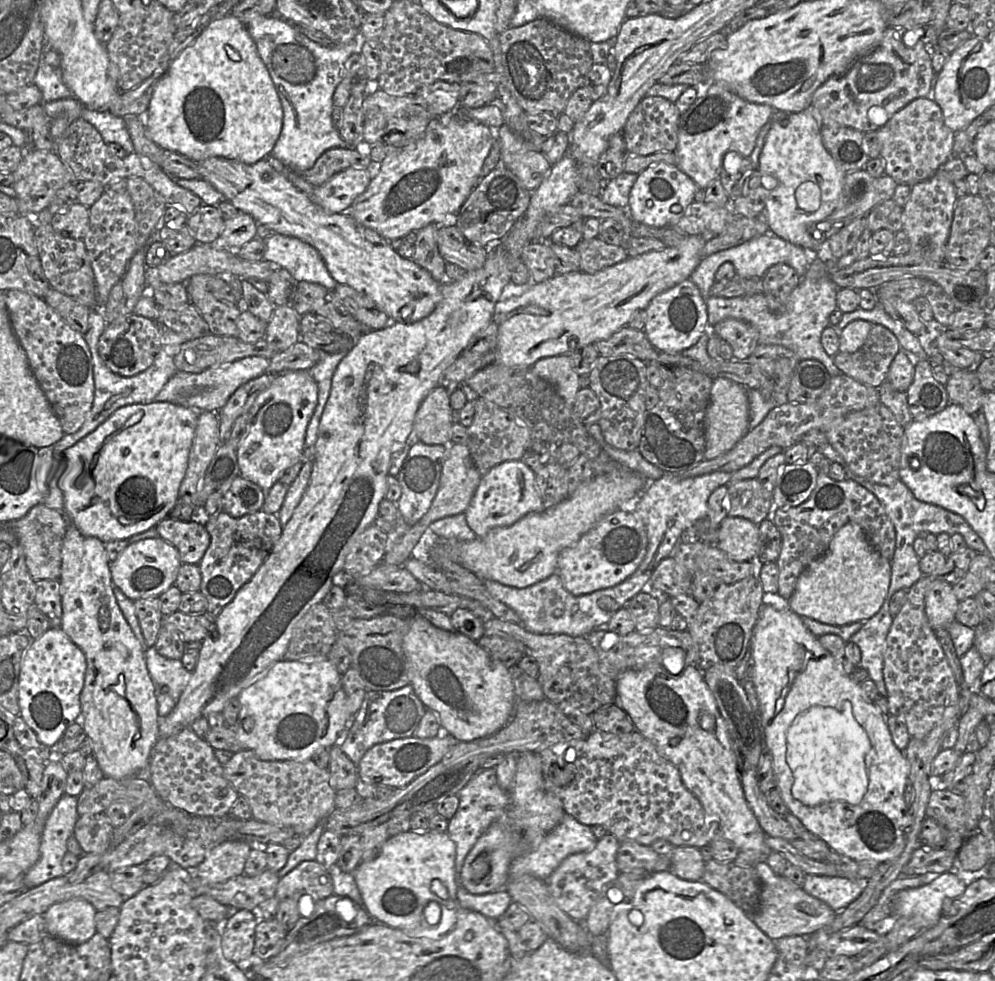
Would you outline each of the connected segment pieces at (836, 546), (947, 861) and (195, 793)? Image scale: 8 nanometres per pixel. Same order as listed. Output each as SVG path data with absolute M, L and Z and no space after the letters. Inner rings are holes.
M847 523L834 535L826 552L800 575L788 600L789 608L802 618L829 625L867 621L884 602L890 584L890 568L890 561L871 545L862 528L856 523Z
M918 847L898 878L917 877L924 874L942 874L957 864L957 854L947 849L924 849Z
M190 728L159 738L151 751L150 782L159 796L171 807L194 816L224 817L239 794L223 775L223 765L209 743Z

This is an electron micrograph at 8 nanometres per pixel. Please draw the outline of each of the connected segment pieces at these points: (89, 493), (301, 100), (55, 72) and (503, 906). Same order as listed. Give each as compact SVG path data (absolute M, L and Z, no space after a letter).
M157 401L149 404L126 405L116 410L72 449L57 473L57 481L62 494L62 513L68 522L73 524L84 536L96 537L101 542L106 543L112 540L128 539L133 535L145 532L168 517L179 498L179 488L188 467L188 458L195 436L198 416L199 412L197 410L169 402Z
M257 17L247 25L248 33L254 40L258 54L266 65L275 85L283 108L283 126L280 136L271 155L284 165L297 172L303 172L313 167L317 159L333 148L347 148L339 131L333 124L333 94L339 83L344 79L344 65L353 53L361 53L366 41L360 32L353 40L337 47L324 47L309 39L296 24L281 17Z
M43 33L43 50L33 84L40 89L43 102L73 97L63 81L60 66L54 68L45 62L45 54L48 49L47 39Z
M459 885L457 897L462 908L478 912L491 920L500 918L512 903L505 888L485 894L472 894Z

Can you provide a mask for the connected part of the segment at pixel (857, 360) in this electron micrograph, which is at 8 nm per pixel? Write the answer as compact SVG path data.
M873 324L864 345L854 353L838 352L835 366L854 380L879 388L887 379L890 365L901 350L896 336L886 327Z

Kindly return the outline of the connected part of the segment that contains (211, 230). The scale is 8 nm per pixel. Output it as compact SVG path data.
M202 204L187 219L187 226L197 243L220 243L224 222L217 206Z

